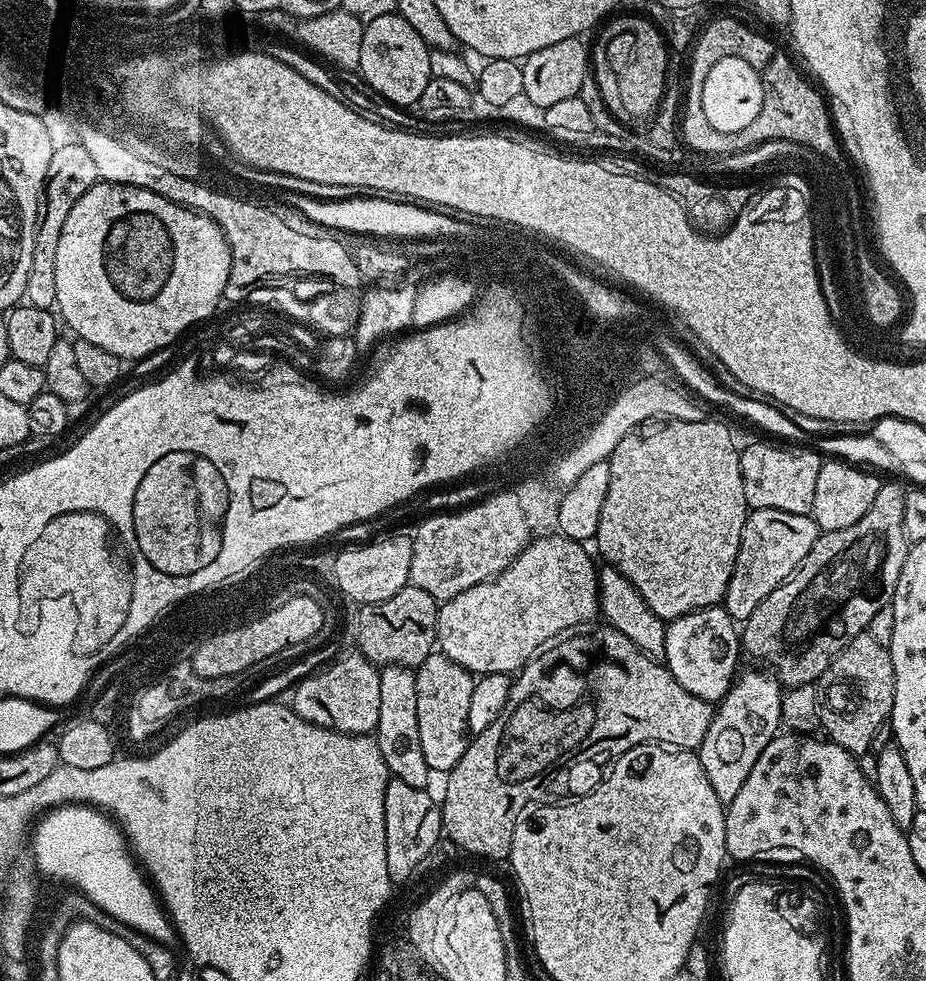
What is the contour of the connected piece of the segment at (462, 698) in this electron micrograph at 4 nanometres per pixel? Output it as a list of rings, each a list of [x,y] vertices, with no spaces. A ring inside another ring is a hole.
[[[433,651],[431,656],[415,669],[416,693],[418,694],[418,735],[422,741],[422,754],[426,757],[426,766],[433,773],[446,774],[466,754],[470,733],[468,731],[468,715],[470,714],[470,694],[474,694],[476,680],[473,673],[466,671],[458,662],[446,658],[443,652]]]

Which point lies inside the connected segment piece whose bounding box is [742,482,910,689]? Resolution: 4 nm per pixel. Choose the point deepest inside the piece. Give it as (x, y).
(850, 574)

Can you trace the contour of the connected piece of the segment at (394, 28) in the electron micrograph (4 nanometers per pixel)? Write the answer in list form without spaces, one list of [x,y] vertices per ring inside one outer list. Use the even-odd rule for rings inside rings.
[[[395,11],[365,23],[362,34],[362,58],[358,75],[379,99],[397,106],[412,106],[432,81],[430,49],[426,42]]]

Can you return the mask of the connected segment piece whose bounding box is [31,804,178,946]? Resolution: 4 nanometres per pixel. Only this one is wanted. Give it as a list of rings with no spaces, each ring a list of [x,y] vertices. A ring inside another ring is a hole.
[[[66,804],[41,815],[35,828],[31,843],[37,849],[40,867],[45,873],[56,873],[56,876],[76,881],[95,901],[115,913],[120,923],[146,934],[146,938],[169,946],[177,943],[178,933],[159,895],[138,867],[120,825],[111,816],[99,808]]]

